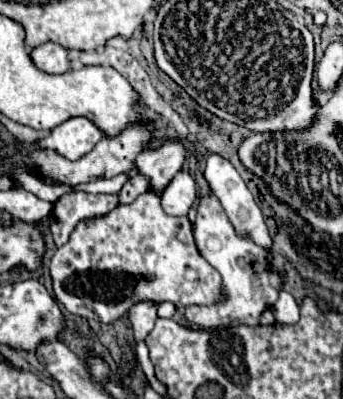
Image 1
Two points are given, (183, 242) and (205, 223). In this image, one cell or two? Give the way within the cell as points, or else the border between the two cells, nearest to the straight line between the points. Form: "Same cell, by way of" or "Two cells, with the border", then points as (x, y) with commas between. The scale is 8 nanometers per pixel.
Two cells, with the border (182, 310), (192, 304), (208, 306), (212, 302), (222, 302), (223, 298), (222, 277), (219, 271), (214, 269), (199, 253), (194, 240), (193, 224)

